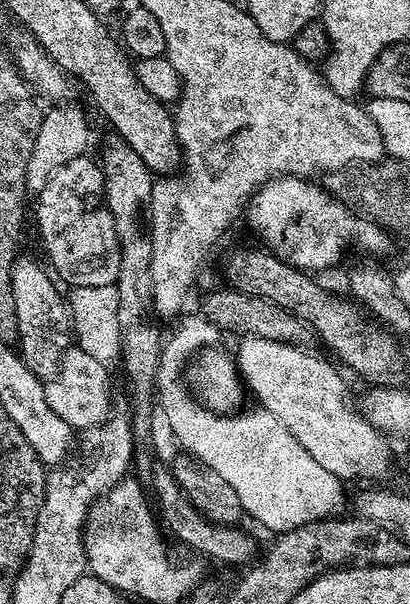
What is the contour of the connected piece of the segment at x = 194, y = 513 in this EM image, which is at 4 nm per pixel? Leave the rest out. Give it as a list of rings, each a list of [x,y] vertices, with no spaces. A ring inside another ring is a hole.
[[[159,467],[150,474],[149,480],[159,496],[157,509],[161,514],[162,522],[168,525],[185,544],[199,553],[205,553],[209,557],[216,557],[227,565],[243,565],[254,562],[257,557],[255,553],[255,541],[243,529],[234,529],[231,523],[212,523],[204,514],[196,509],[195,505],[185,492],[184,486],[175,482],[175,477],[170,473],[170,468]],[[163,512],[163,517],[162,513]],[[211,524],[211,525],[210,525]],[[247,561],[247,562],[246,562]]]

